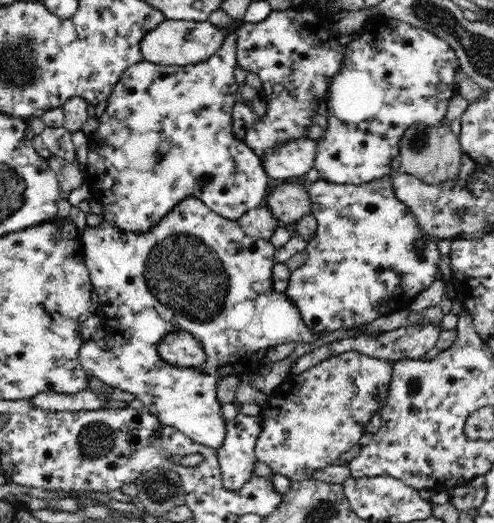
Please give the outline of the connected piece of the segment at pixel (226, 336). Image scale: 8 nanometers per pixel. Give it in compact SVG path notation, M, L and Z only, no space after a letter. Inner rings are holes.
M187 197L187 199L180 201L169 213L162 217L161 221L153 225L147 233L123 231L111 222L101 219L97 227L89 227L87 224L87 227L82 230L82 240L84 260L90 271L94 291L97 293L97 297L99 297L97 316L102 321L102 327L106 331L107 337L114 339L115 346L112 349L107 349L100 347L99 343L92 339L84 341L79 350L79 364L87 372L88 376L93 376L121 391L133 393L136 399L144 403L145 409L159 419L161 424L176 428L180 433L195 441L195 443L217 449L225 439L227 423L223 420L222 405L217 399L216 385L218 379L227 376L254 375L264 367L262 360L265 358L269 348L289 342L310 344L317 341L317 339L321 339L323 335L310 331L307 325L305 325L305 321L301 318L299 309L293 305L284 292L277 292L274 289L272 285L273 270L271 269L273 269L273 265L277 262L273 257L276 247L268 240L249 237L239 225L238 220L228 220L221 217L196 197ZM177 331L191 333L202 346L206 356L206 363L202 366L201 370L171 366L161 360L161 356L159 356L159 352L156 349L157 345L162 342L162 339L167 334L177 333Z

